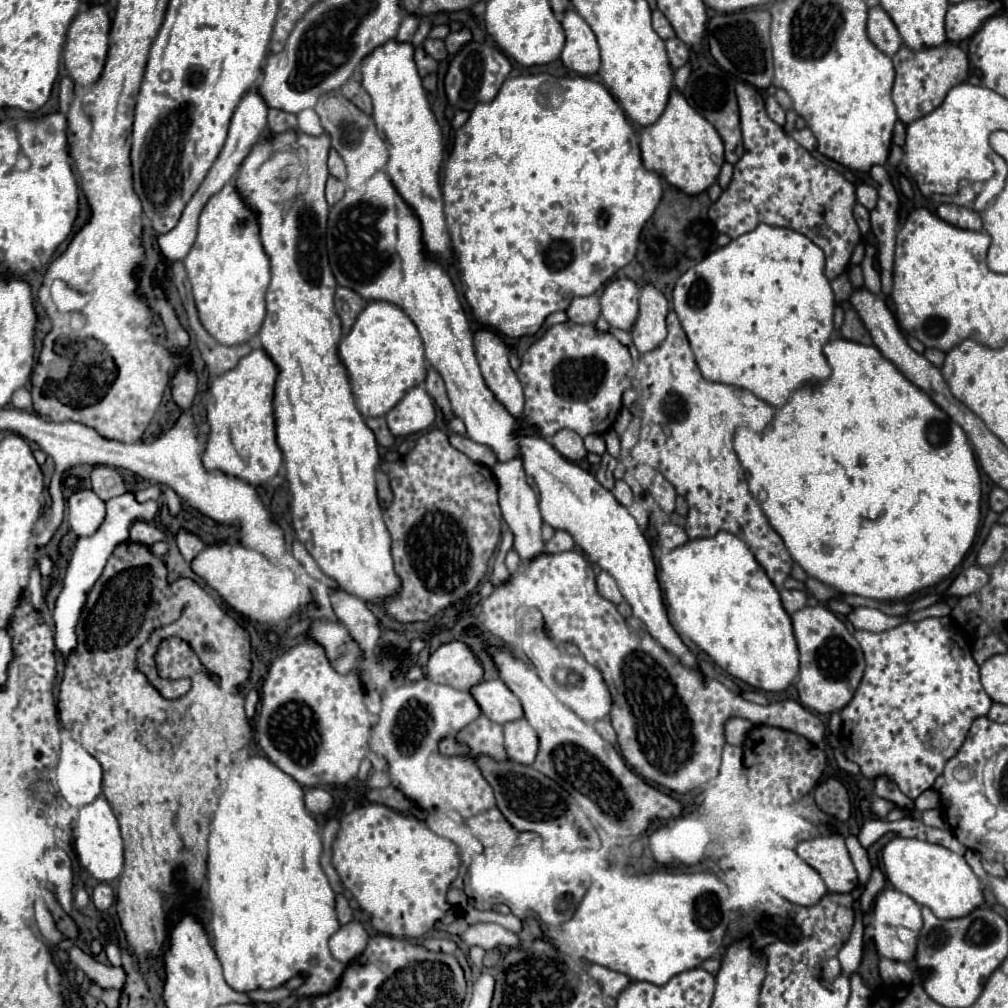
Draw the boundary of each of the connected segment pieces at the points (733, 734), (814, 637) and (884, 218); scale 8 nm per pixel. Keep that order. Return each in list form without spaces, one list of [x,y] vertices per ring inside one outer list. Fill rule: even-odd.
[[[730,718],[730,720],[726,722],[726,730],[724,730],[726,742],[728,742],[728,744],[740,746],[740,744],[744,742],[744,738],[746,738],[746,732],[748,732],[752,726],[754,726],[754,724],[748,722],[748,720],[742,720],[742,718]]]
[[[806,606],[792,614],[792,630],[800,652],[800,672],[796,682],[800,702],[818,714],[842,710],[852,700],[864,674],[860,644],[826,606]]]
[[[874,166],[870,170],[870,178],[878,184],[878,204],[872,210],[872,232],[878,238],[880,250],[880,278],[882,278],[882,294],[886,296],[886,304],[894,314],[894,306],[890,300],[892,292],[892,262],[894,262],[894,242],[898,230],[898,194],[890,184],[890,176],[884,166]]]

